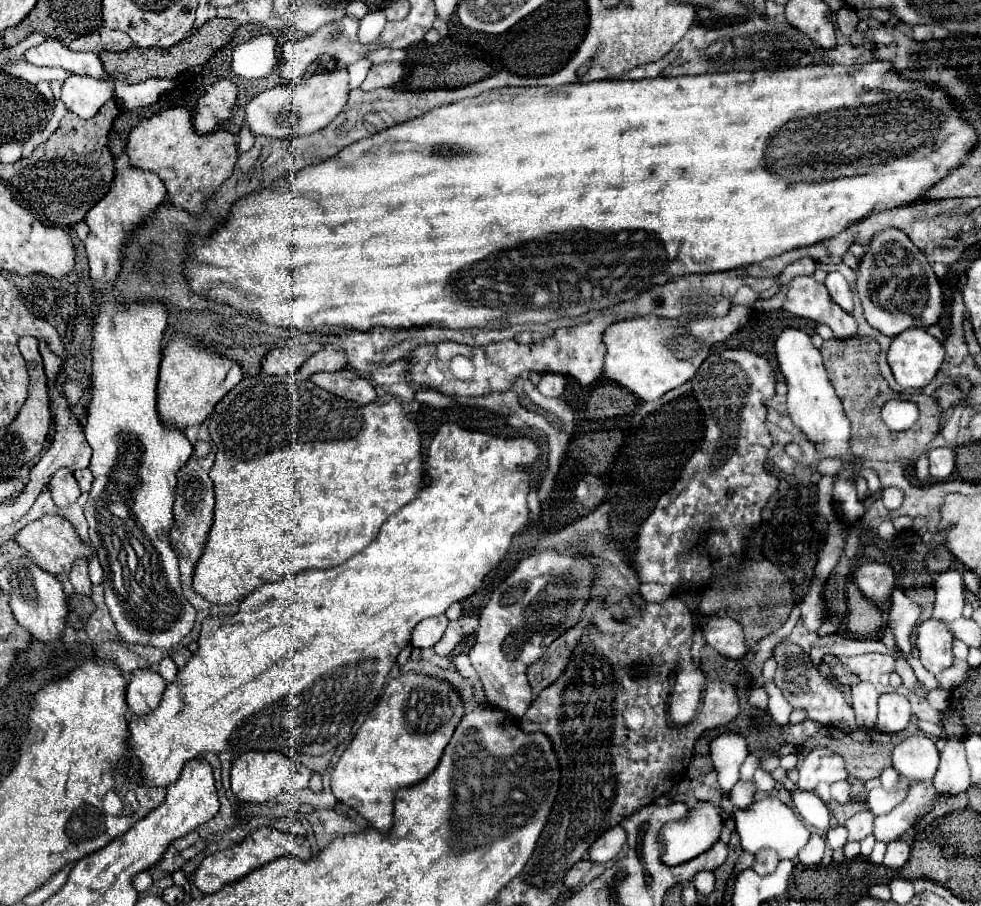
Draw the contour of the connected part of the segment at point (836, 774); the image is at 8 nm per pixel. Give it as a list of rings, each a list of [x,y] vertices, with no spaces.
[[[828,749],[810,751],[804,761],[798,765],[798,781],[796,789],[800,791],[816,791],[820,783],[834,783],[838,779],[846,779],[846,767],[840,755]]]

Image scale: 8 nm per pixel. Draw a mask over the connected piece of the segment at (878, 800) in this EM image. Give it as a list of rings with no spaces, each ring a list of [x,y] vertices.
[[[900,777],[900,787],[896,791],[892,791],[892,793],[890,791],[884,791],[880,787],[872,789],[870,795],[868,795],[868,801],[866,801],[870,813],[872,815],[884,815],[884,813],[892,811],[906,797],[908,787],[910,787],[910,781],[904,779],[904,777]]]

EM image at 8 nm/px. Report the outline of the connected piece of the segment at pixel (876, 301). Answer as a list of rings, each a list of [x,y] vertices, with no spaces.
[[[888,227],[872,237],[872,243],[856,267],[856,291],[862,301],[864,317],[870,327],[882,335],[894,337],[908,327],[930,327],[942,313],[942,289],[924,253],[904,235],[904,231]]]

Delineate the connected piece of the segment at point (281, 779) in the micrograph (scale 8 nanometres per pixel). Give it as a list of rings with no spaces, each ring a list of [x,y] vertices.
[[[248,751],[242,757],[238,757],[232,763],[230,769],[230,783],[232,793],[246,803],[264,803],[268,799],[274,799],[278,793],[282,793],[284,785],[294,777],[294,765],[286,755],[272,753],[272,751]]]

